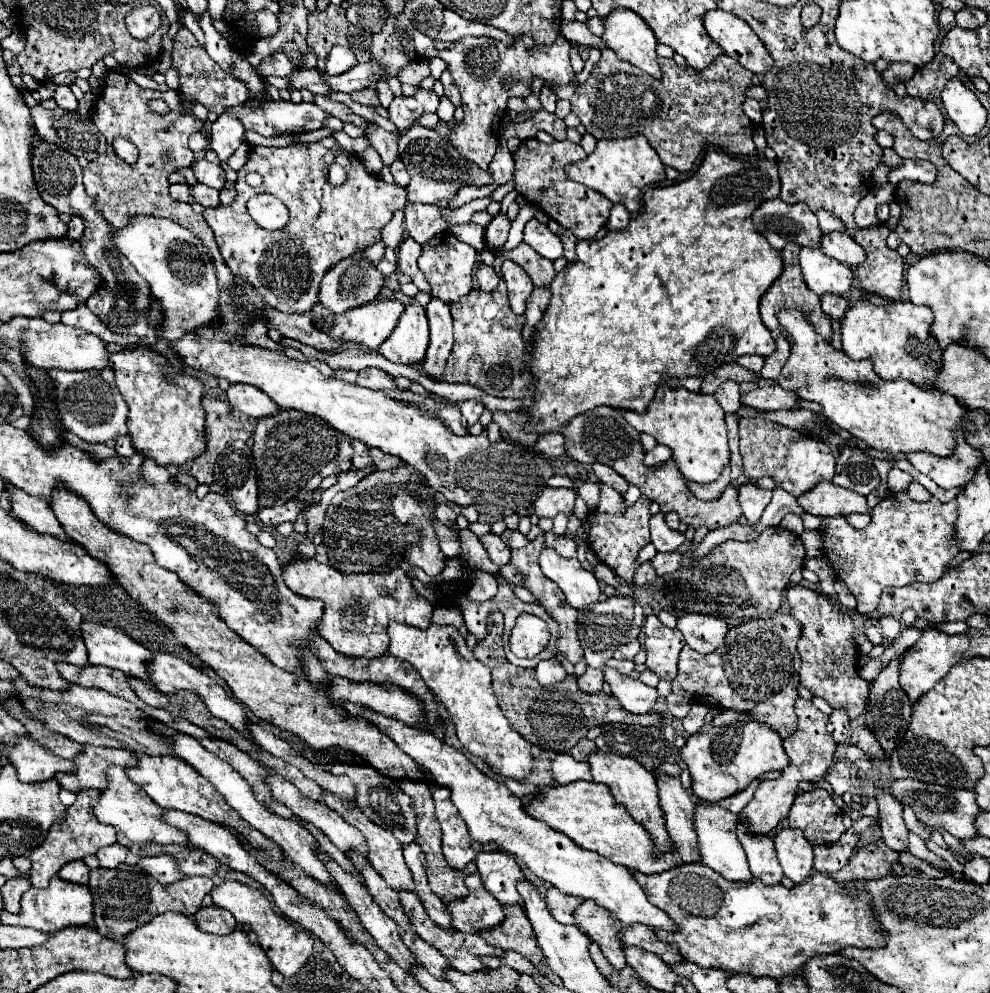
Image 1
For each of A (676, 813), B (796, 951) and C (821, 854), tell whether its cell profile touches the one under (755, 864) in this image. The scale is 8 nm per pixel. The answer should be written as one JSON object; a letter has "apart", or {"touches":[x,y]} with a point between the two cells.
{"A":"apart","B":{"touches":[765,883]},"C":"apart"}

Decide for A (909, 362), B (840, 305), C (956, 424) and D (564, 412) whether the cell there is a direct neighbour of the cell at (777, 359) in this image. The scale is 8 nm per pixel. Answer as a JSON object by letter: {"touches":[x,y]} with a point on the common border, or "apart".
{"A":"apart","B":"apart","C":{"touches":[786,360]},"D":{"touches":[775,346]}}

